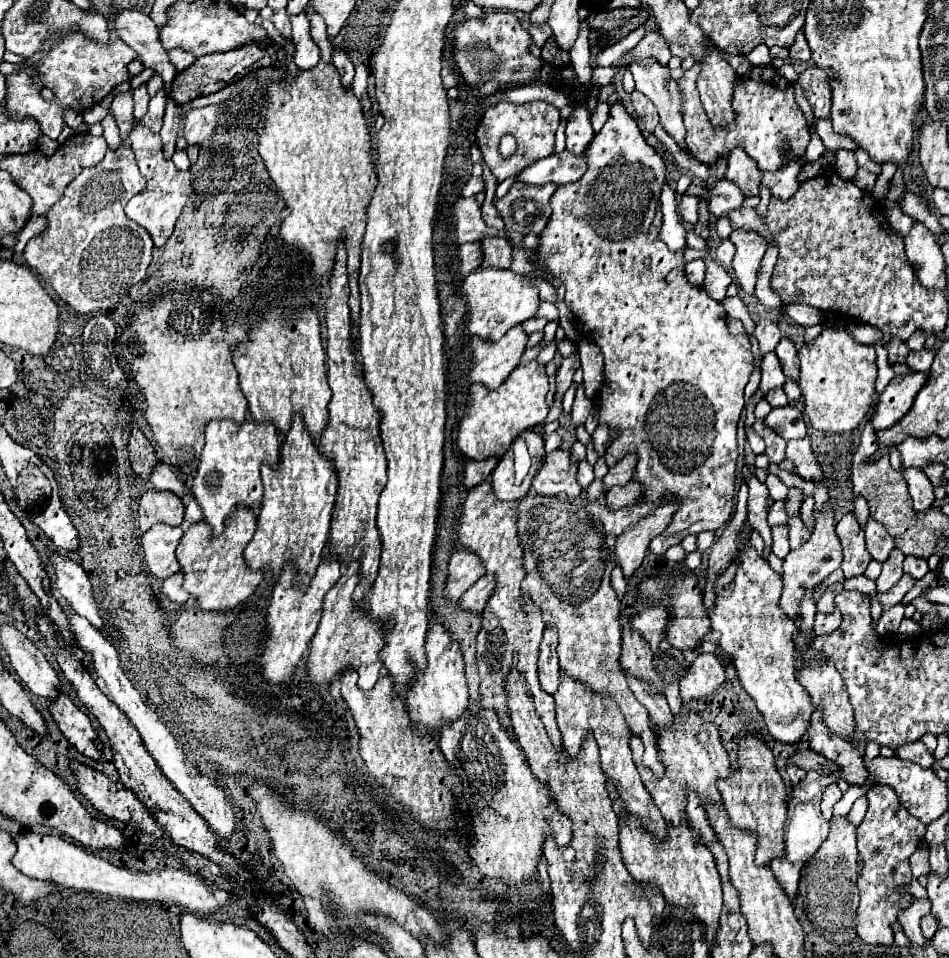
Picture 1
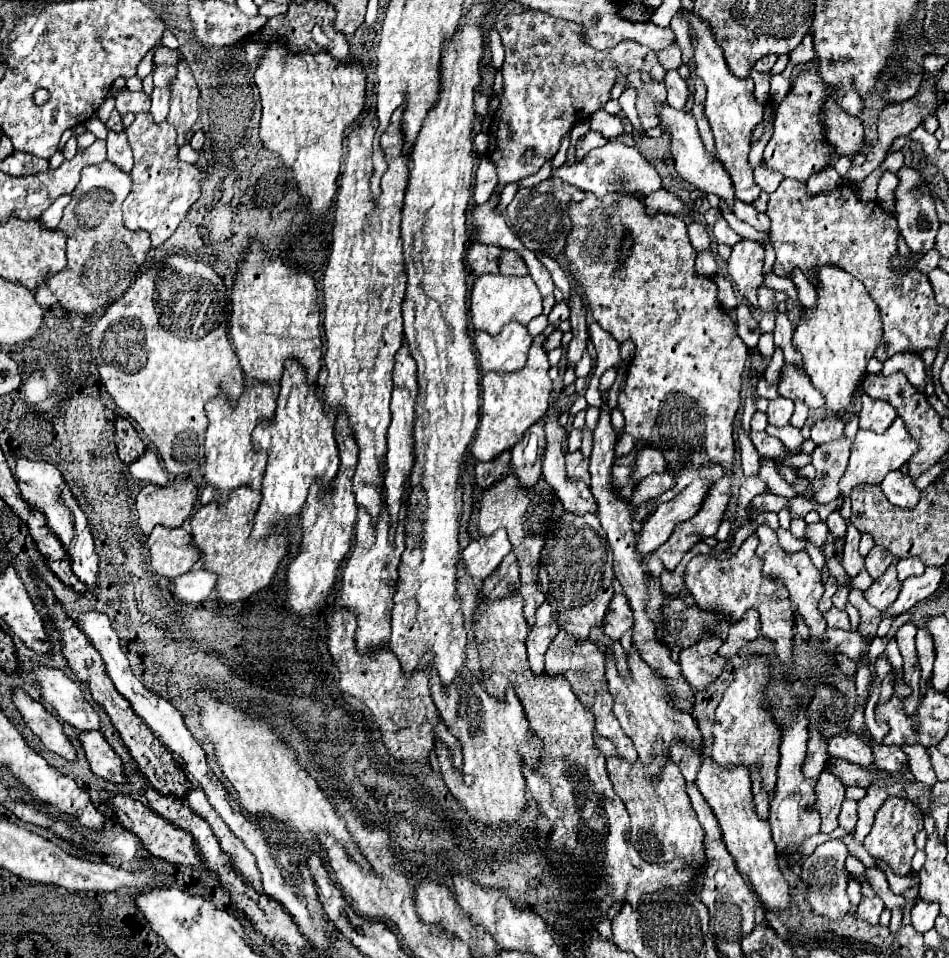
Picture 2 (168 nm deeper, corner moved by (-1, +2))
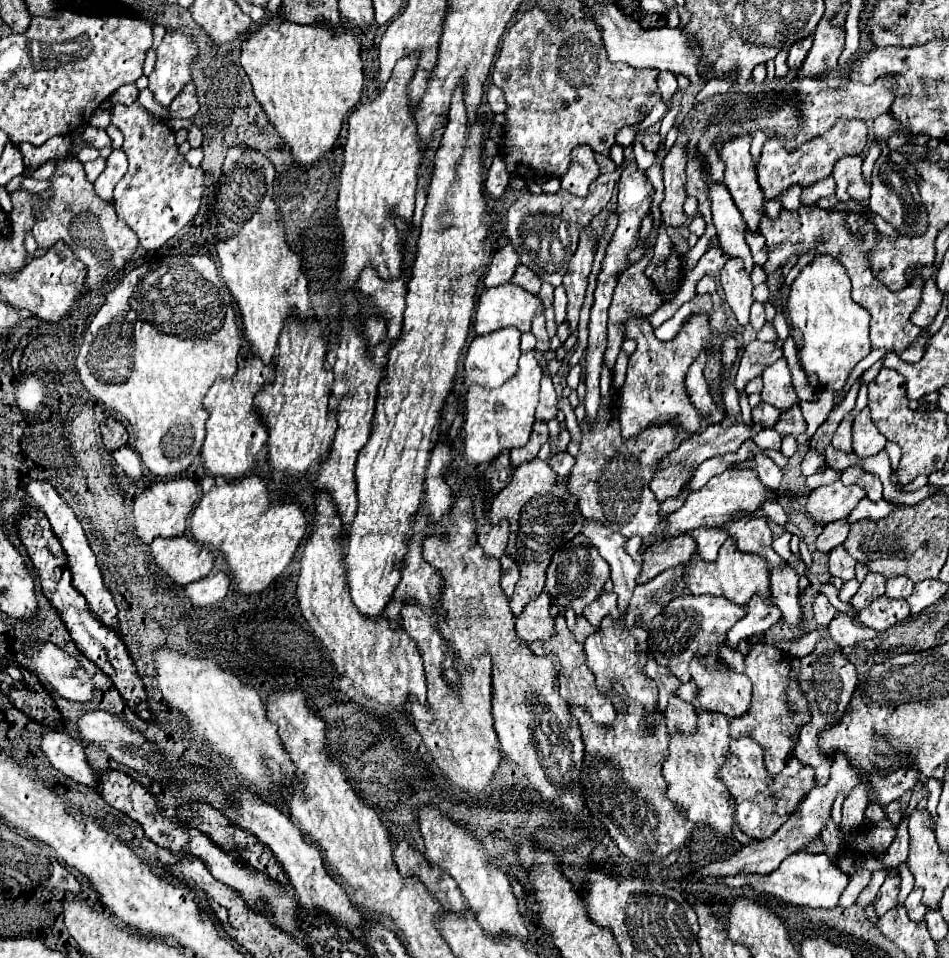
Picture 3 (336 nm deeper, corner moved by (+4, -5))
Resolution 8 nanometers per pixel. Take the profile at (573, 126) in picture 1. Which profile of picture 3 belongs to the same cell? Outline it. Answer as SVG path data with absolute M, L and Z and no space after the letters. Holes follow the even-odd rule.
M576 147L568 173L562 177L562 189L574 195L586 195L590 183L598 177L598 163L590 147Z

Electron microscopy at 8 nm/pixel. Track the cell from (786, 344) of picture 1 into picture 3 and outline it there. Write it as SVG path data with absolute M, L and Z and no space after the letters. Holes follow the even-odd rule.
M796 405L796 407L792 407L792 409L782 411L774 429L776 429L780 435L786 435L786 433L792 433L792 435L804 433L804 431L806 431L806 421L804 421L804 417L802 417L800 407Z

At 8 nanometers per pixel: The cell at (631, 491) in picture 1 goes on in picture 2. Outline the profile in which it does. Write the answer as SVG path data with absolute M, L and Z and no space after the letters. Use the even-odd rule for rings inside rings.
M651 474L651 476L643 478L641 484L635 488L631 504L641 504L641 502L647 502L651 498L657 498L663 492L671 490L675 484L677 484L675 476L669 476L669 474Z

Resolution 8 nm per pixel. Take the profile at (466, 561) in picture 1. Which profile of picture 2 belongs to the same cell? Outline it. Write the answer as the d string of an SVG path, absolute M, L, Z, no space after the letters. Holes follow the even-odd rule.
M501 528L495 532L495 536L479 536L469 542L469 546L463 550L461 558L465 562L467 572L475 580L485 580L499 564L501 560L511 552L511 542L507 540L507 532Z

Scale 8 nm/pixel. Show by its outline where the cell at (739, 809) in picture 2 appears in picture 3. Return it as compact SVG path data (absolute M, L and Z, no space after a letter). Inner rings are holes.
M696 705L698 727L694 735L670 737L670 757L664 763L664 779L668 783L668 793L672 803L686 815L692 823L704 823L718 833L732 837L736 799L730 795L726 783L718 777L722 763L726 763L726 749L730 749L730 729L728 719L722 713L706 711Z

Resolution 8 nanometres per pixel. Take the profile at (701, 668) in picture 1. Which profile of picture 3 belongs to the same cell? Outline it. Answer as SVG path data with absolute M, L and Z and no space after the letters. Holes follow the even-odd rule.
M754 595L750 603L746 605L746 615L728 631L726 643L735 647L742 639L749 639L752 635L764 633L768 627L772 627L780 619L778 607L770 601L764 601L762 597Z

